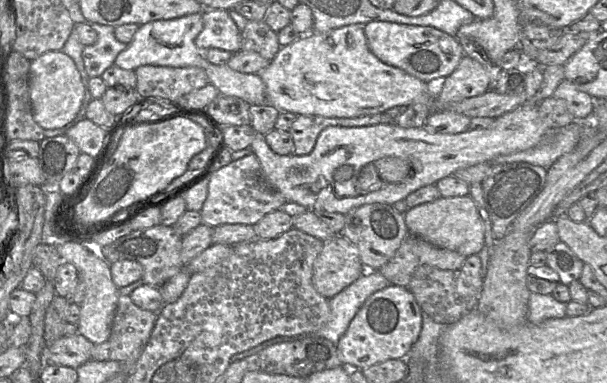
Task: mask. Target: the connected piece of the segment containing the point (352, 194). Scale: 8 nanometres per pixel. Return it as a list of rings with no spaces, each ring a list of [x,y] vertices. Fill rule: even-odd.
[[[523,53],[516,68],[526,74],[526,101],[515,110],[497,117],[490,128],[469,129],[458,134],[442,134],[430,133],[424,126],[402,128],[396,124],[376,124],[359,127],[329,126],[320,132],[313,150],[307,155],[278,155],[268,146],[264,135],[258,134],[252,141],[250,149],[260,162],[263,177],[274,189],[282,194],[287,202],[298,203],[308,210],[324,209],[330,213],[338,212],[344,215],[348,214],[352,209],[365,204],[384,203],[393,205],[397,201],[405,200],[410,193],[417,189],[435,184],[438,180],[454,174],[459,169],[488,162],[497,156],[524,151],[540,143],[548,130],[539,116],[538,104],[534,100],[543,81],[542,68],[533,58],[529,58]],[[388,156],[398,157],[406,161],[410,166],[410,174],[399,182],[382,182],[382,187],[376,191],[374,191],[374,185],[362,188],[358,182],[358,174],[362,167]]]

